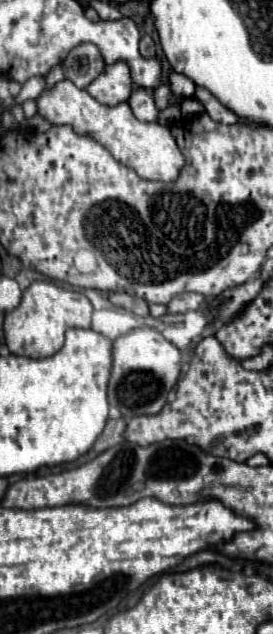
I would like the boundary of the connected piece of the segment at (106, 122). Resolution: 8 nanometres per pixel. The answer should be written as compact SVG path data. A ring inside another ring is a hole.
M62 80L44 90L36 98L38 114L44 116L50 124L68 124L76 130L76 134L84 134L96 142L100 142L120 164L132 168L138 176L146 180L172 182L178 178L186 160L176 146L170 130L162 124L140 122L126 102L118 106L106 106L94 100L86 90L76 88L72 82Z

